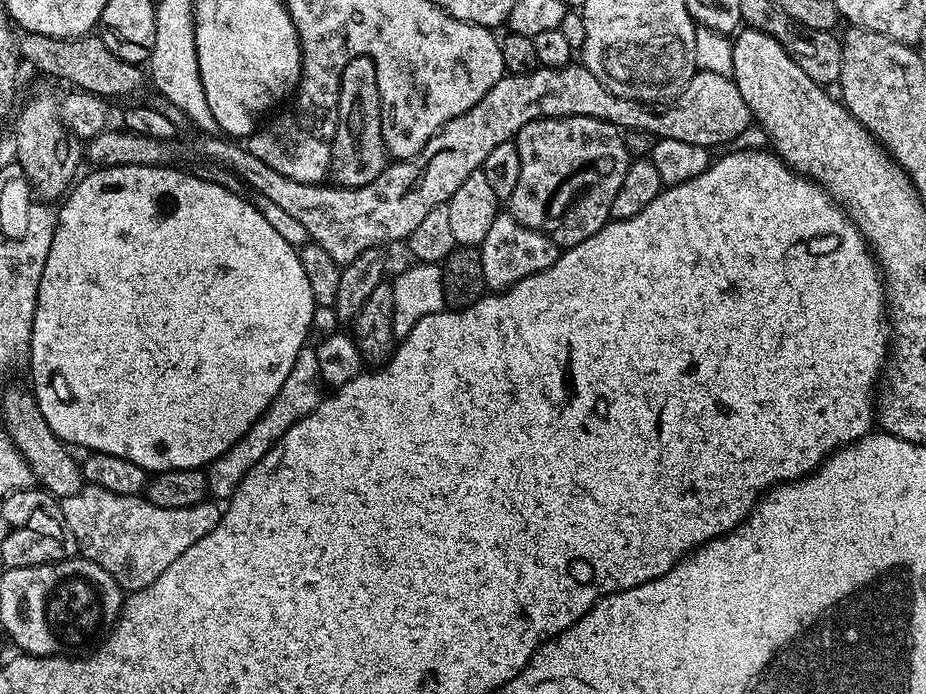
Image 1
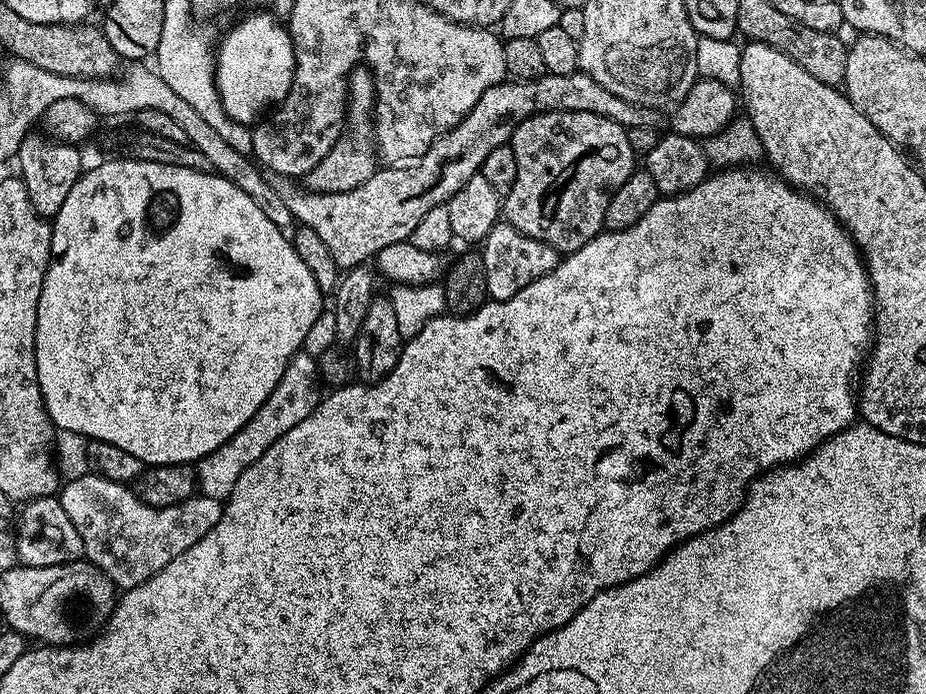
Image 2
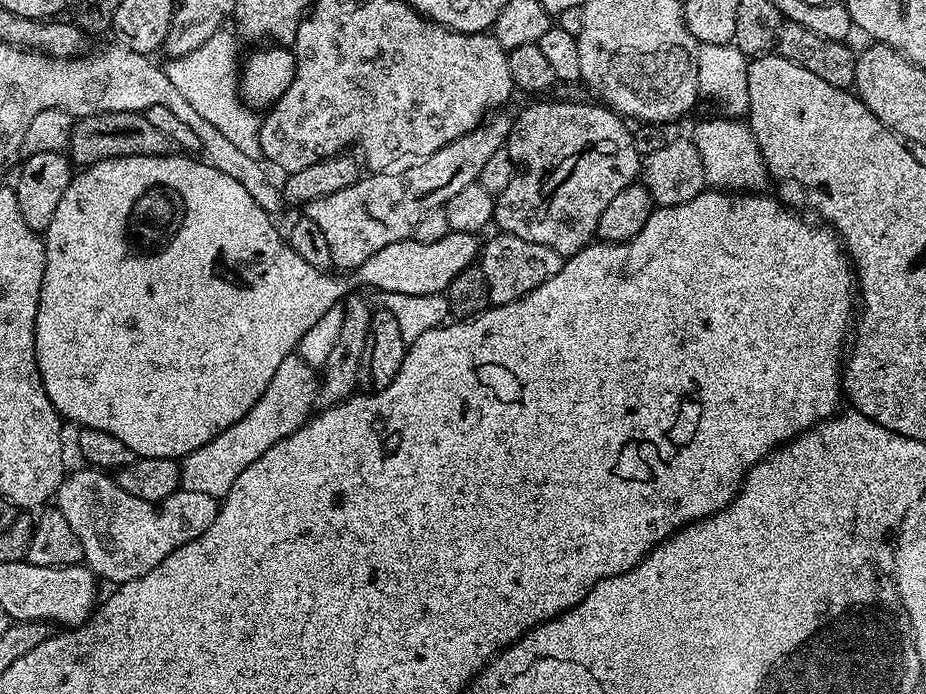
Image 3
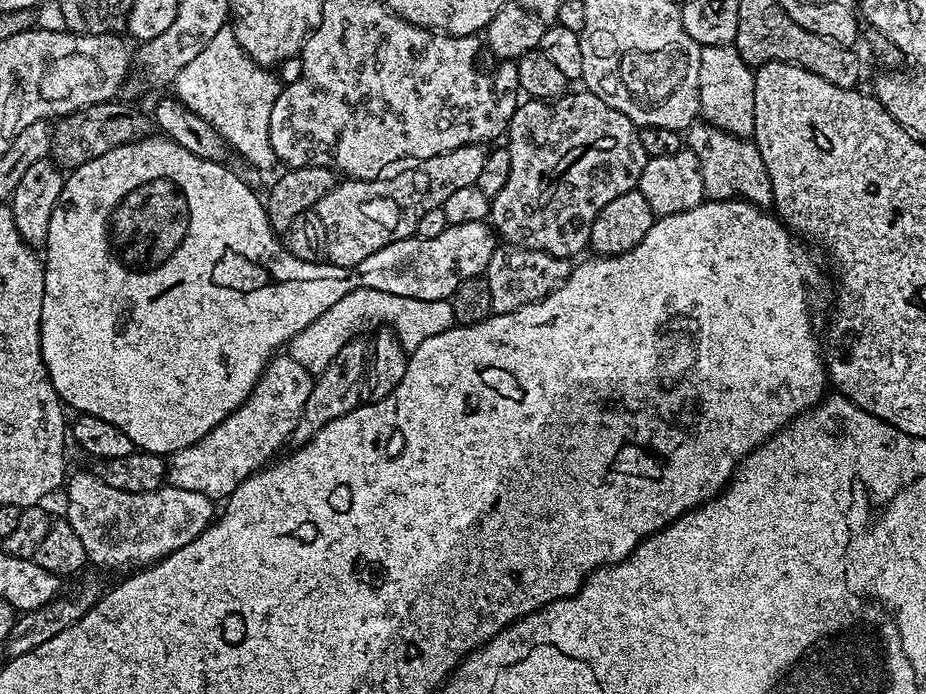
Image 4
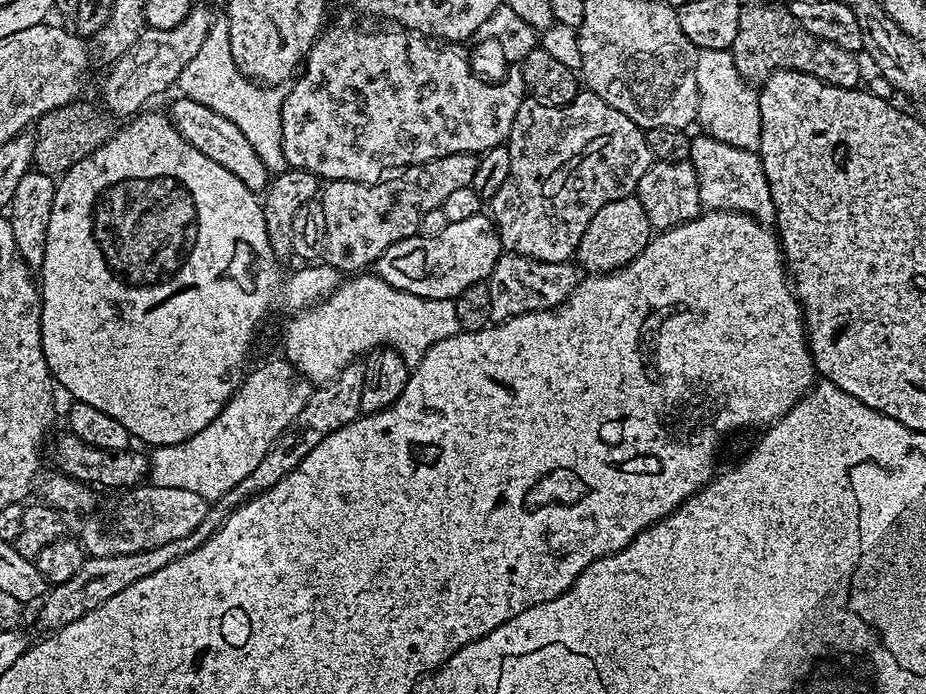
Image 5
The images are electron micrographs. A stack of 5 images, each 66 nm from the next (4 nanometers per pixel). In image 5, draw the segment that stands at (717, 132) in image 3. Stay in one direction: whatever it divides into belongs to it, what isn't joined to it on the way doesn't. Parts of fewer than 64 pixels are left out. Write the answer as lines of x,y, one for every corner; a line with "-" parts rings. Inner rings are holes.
707,134
691,137
688,160
694,166
698,178
700,207
714,212
741,212
753,216
760,224
776,223
776,207
770,194
770,182
764,173
764,163
751,148
730,146

